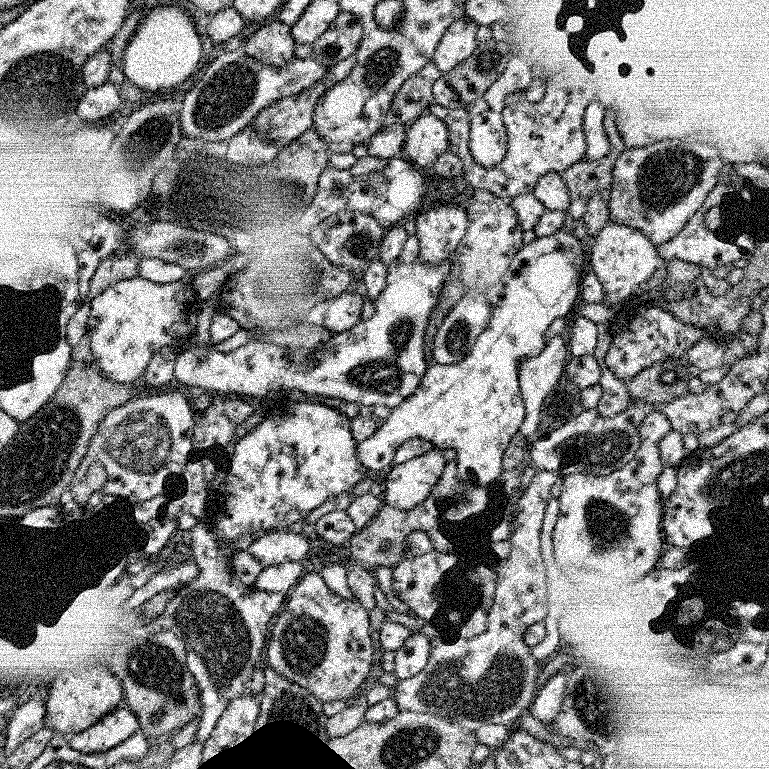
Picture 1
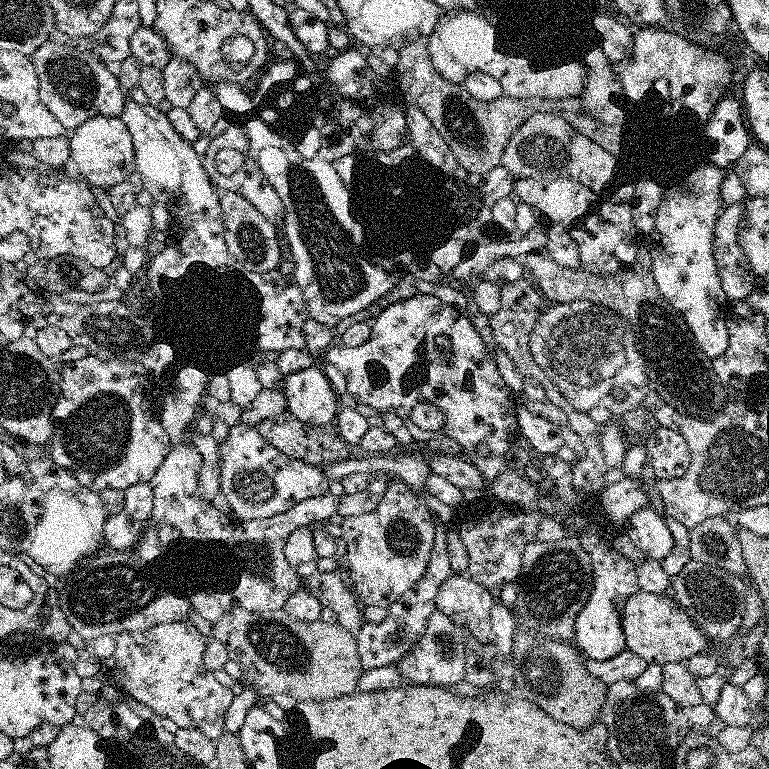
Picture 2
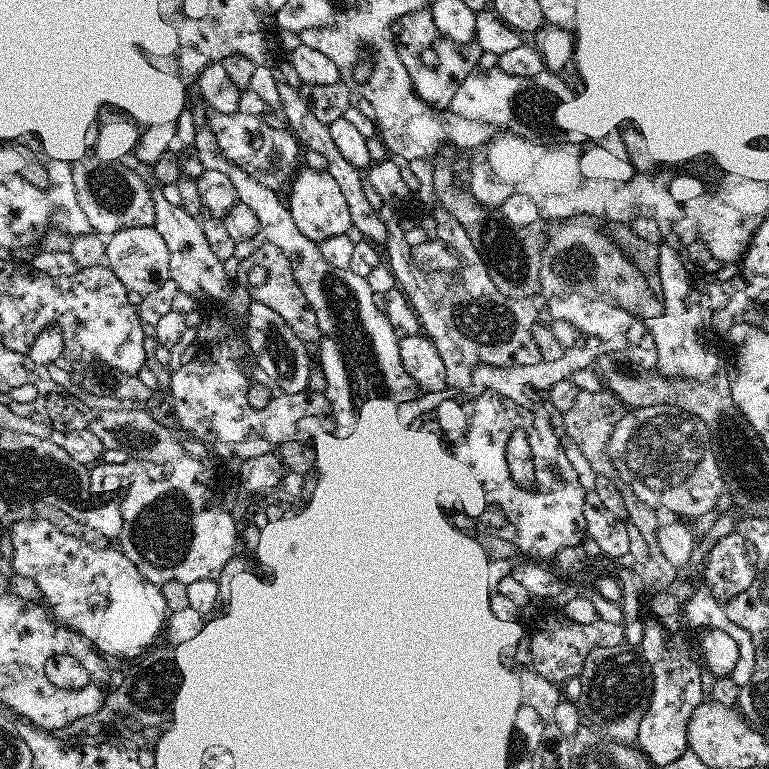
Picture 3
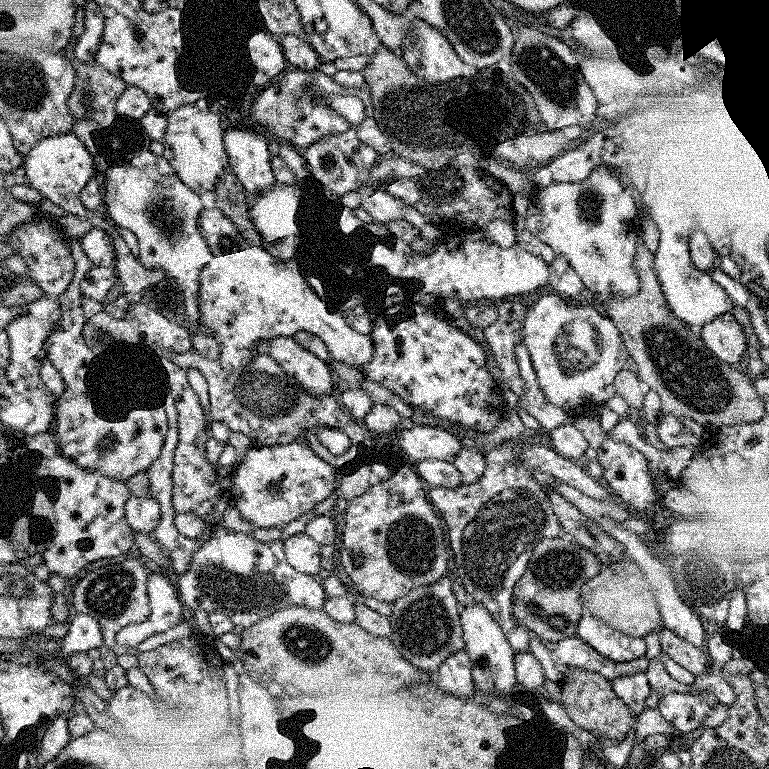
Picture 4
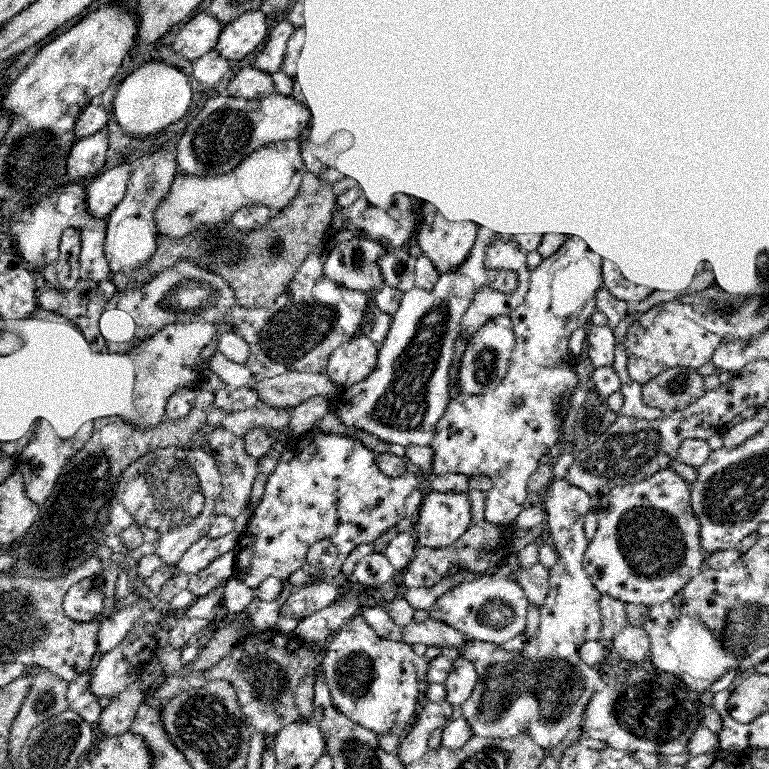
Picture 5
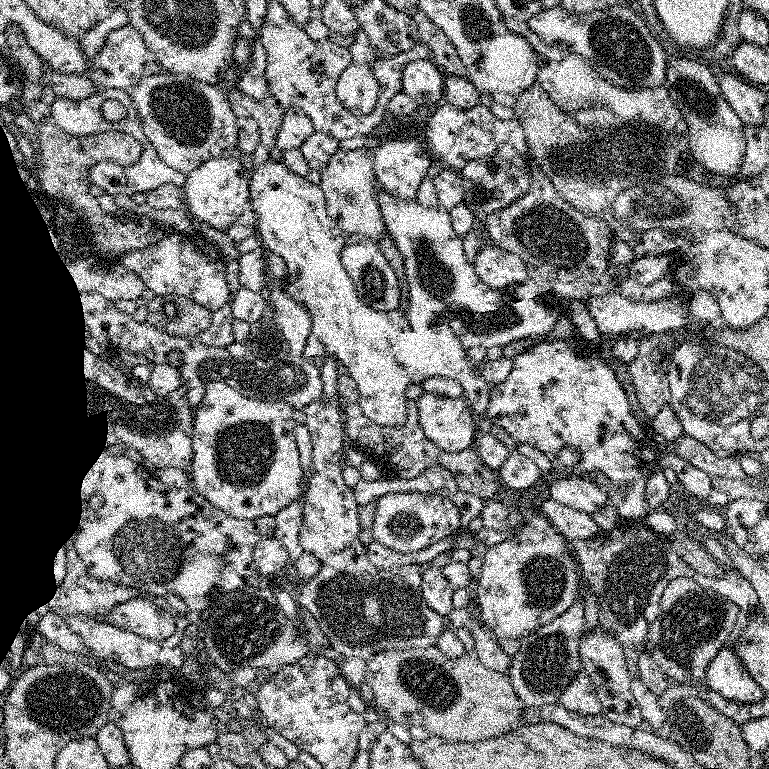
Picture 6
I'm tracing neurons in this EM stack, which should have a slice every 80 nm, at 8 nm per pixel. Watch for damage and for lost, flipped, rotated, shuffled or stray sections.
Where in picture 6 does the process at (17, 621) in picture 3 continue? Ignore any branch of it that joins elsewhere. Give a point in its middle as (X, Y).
(83, 603)

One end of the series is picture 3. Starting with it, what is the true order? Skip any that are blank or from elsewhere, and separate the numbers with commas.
3, 2, 5, 6, 1, 4

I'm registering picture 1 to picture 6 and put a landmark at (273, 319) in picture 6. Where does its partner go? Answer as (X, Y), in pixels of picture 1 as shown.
(559, 381)

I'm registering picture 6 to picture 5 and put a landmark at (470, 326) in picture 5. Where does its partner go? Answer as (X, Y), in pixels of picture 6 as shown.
(382, 244)

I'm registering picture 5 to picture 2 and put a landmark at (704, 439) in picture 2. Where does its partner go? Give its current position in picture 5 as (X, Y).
(48, 590)

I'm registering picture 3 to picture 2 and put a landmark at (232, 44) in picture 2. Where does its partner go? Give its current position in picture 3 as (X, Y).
(268, 156)

